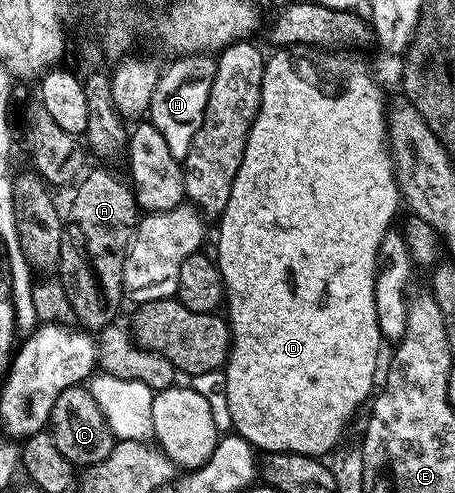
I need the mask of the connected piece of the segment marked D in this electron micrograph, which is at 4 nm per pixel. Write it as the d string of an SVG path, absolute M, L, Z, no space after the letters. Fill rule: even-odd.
M278 49L273 52L275 55L265 60L262 68L262 92L260 93L260 105L258 106L258 115L254 119L252 129L248 133L248 141L244 145L244 157L240 161L240 169L236 173L236 181L232 181L232 193L228 197L228 205L222 210L218 223L218 255L216 262L222 281L226 285L226 297L224 300L225 310L230 310L228 322L230 325L230 334L232 336L232 346L230 357L226 360L224 372L227 377L227 397L228 413L233 430L237 434L249 441L251 446L259 452L274 451L284 455L312 455L315 457L326 457L326 454L333 449L338 438L342 435L342 430L346 427L346 422L350 419L350 414L361 405L362 402L371 398L374 387L374 374L378 371L378 354L382 351L384 340L380 333L380 325L376 321L376 293L374 292L374 275L378 272L378 246L380 241L384 241L384 233L391 230L394 214L400 207L400 192L398 189L398 178L394 175L394 157L390 150L388 142L388 106L382 100L382 91L378 88L378 83L372 76L366 72L366 63L358 56L358 53L326 53L322 60L319 61L318 67L294 67L295 52L290 49ZM322 75L330 83L322 83Z

